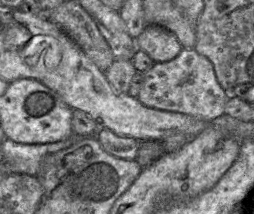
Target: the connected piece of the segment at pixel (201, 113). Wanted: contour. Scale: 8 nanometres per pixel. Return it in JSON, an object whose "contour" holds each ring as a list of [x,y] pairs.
{"contour":[[[182,49],[179,55],[168,62],[158,62],[146,71],[137,99],[146,107],[176,112],[212,121],[225,114],[225,105],[230,93],[219,84],[213,64],[194,49]]]}

